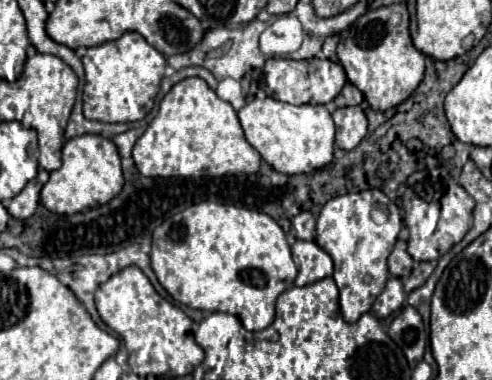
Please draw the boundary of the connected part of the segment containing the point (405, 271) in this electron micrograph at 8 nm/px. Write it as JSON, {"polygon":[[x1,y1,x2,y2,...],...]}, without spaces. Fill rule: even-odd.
{"polygon":[[404,240,396,242,396,246,388,258,388,270,396,278,406,278,412,272,412,256,408,256]]}

